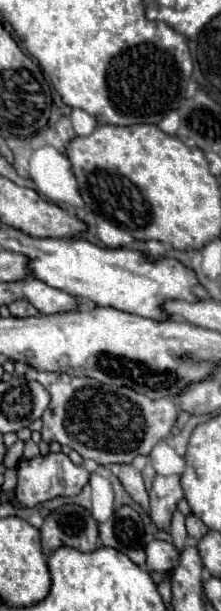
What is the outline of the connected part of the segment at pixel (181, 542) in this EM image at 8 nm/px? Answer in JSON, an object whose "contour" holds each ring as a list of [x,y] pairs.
{"contour":[[[178,510],[172,515],[170,535],[174,537],[174,545],[178,551],[182,551],[186,547],[186,539],[188,537],[185,527],[185,516]]]}

